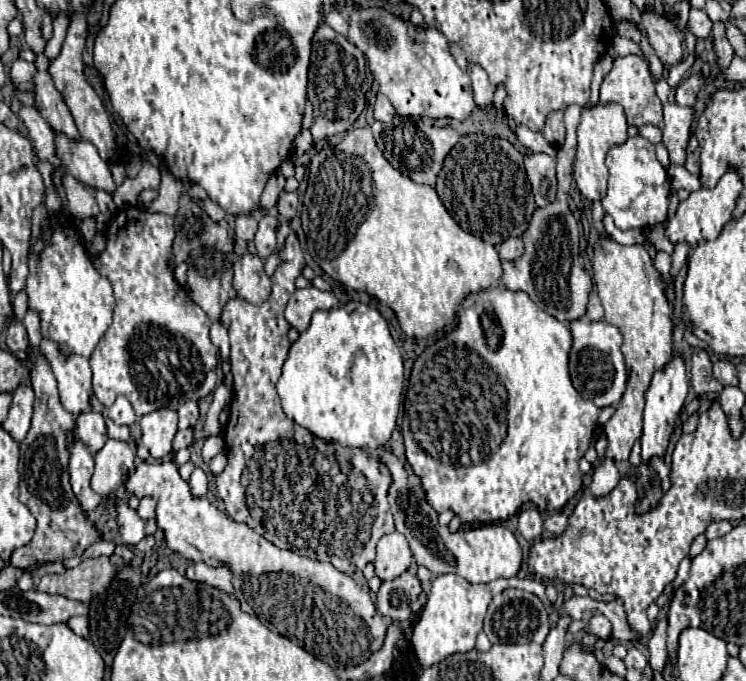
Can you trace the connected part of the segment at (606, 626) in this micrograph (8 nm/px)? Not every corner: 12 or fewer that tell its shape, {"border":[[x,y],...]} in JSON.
{"border":[[605,615],[589,621],[589,633],[599,639],[611,637],[611,623]]}

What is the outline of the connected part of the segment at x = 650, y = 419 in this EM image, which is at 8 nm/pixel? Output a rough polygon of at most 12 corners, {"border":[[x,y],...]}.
{"border":[[674,353],[651,379],[643,411],[643,461],[663,457],[688,395]]}

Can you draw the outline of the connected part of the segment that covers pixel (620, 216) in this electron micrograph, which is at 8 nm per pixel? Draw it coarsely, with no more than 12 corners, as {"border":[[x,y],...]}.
{"border":[[641,135],[607,153],[619,229],[667,217],[669,177]]}

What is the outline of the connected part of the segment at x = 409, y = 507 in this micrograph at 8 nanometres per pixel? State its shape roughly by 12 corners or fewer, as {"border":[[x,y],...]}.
{"border":[[393,451],[389,507],[413,557],[469,583],[515,577],[503,525],[441,527],[421,479]]}

